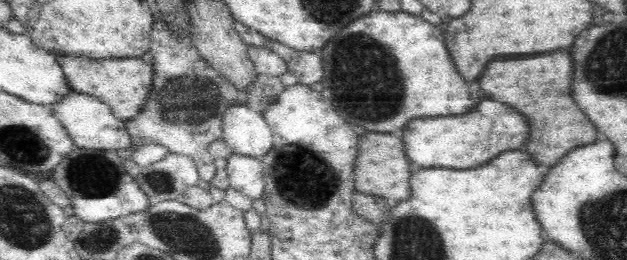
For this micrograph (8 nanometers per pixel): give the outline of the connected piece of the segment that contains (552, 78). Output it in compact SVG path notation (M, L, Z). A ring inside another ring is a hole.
M554 51L524 59L490 61L478 79L480 91L484 91L488 97L518 109L524 117L530 117L530 137L525 141L523 149L541 167L550 167L560 161L570 149L588 145L601 137L595 125L588 121L588 117L578 109L578 105L574 105L570 95L570 77L570 53Z

